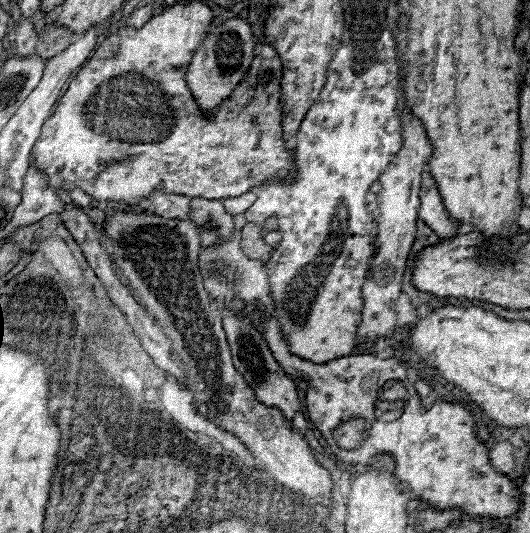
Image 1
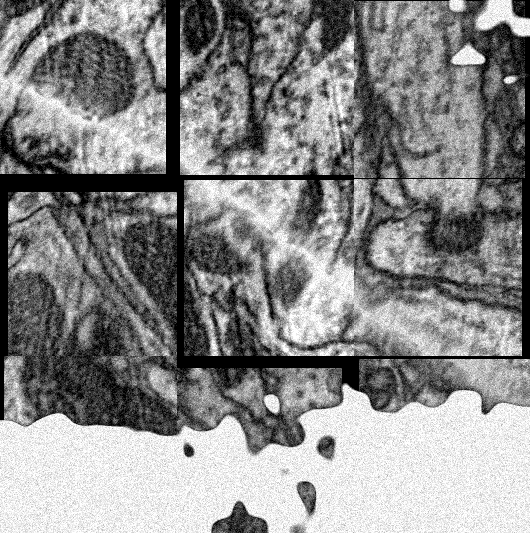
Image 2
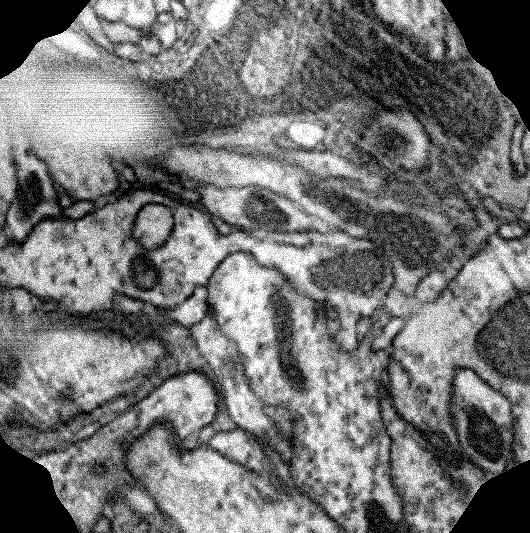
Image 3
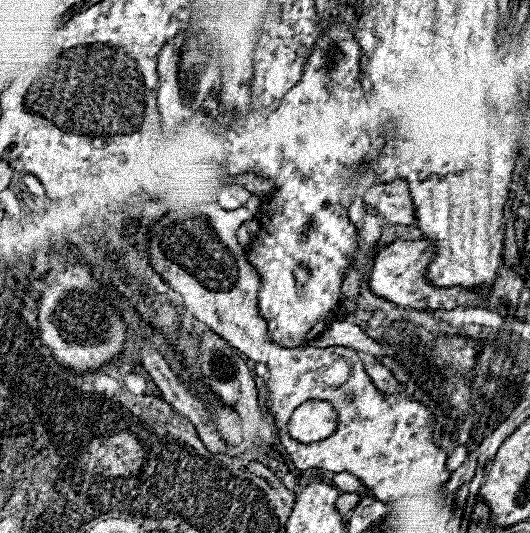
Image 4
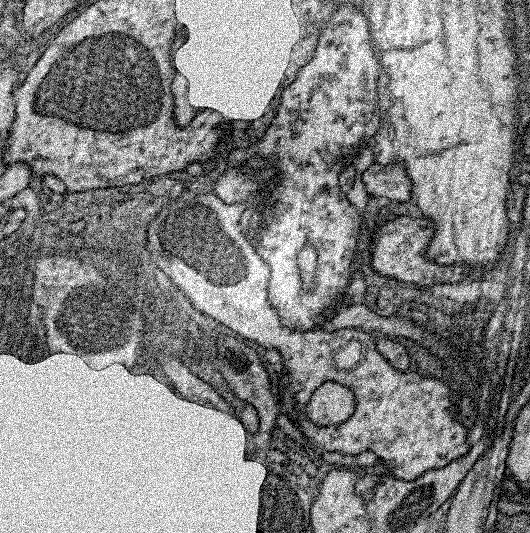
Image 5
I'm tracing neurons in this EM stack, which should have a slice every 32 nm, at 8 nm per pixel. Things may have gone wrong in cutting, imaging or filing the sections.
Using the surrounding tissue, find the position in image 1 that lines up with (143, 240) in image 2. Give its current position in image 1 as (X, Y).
(151, 245)

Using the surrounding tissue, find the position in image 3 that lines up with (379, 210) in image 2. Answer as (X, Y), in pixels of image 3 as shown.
(224, 421)

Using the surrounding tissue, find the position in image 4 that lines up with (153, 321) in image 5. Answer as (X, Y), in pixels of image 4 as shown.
(143, 323)

